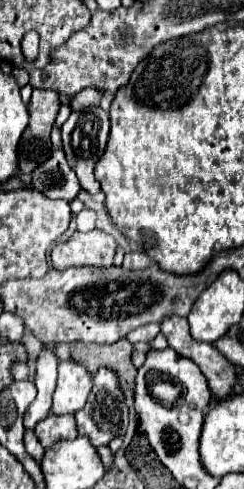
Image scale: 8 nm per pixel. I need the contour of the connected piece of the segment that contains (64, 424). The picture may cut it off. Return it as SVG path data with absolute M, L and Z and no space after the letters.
M49 413L43 421L37 423L35 431L43 447L49 447L49 443L55 443L57 439L73 439L73 435L77 435L75 417Z

